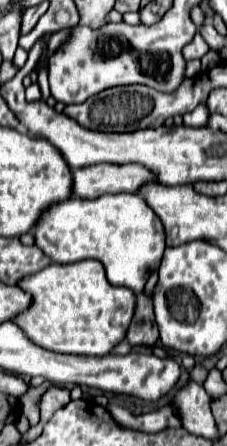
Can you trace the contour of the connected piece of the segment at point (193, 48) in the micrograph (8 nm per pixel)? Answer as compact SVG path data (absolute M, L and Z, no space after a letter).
M196 34L196 36L194 36L194 40L192 40L184 50L182 50L182 56L184 56L186 60L194 60L194 58L202 58L208 50L210 50L210 48L208 48L208 44L206 44L206 42L202 42L200 34Z

